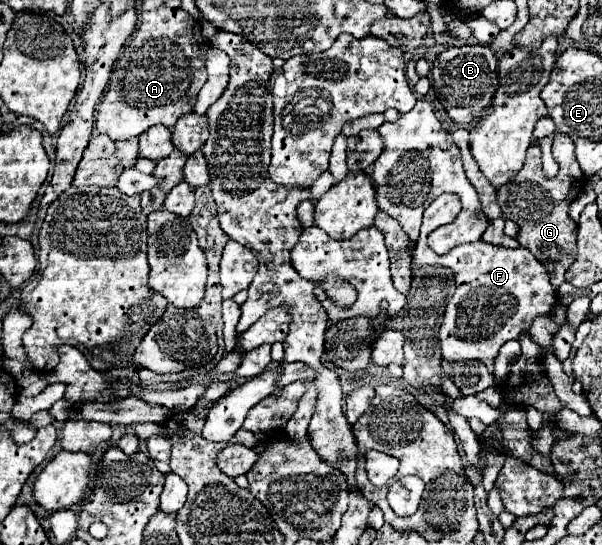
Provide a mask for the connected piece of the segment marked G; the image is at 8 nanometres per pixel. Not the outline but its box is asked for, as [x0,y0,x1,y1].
[498,133,584,291]

